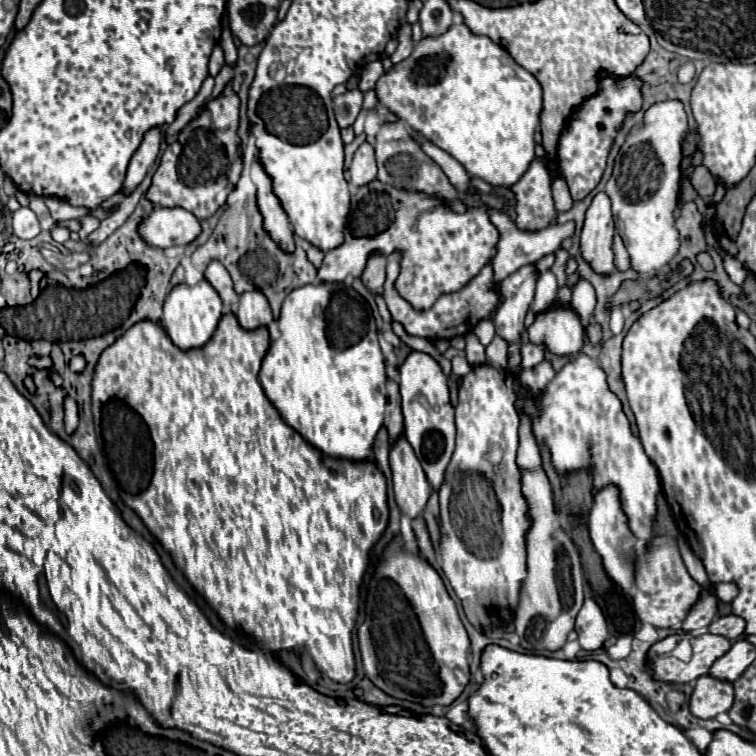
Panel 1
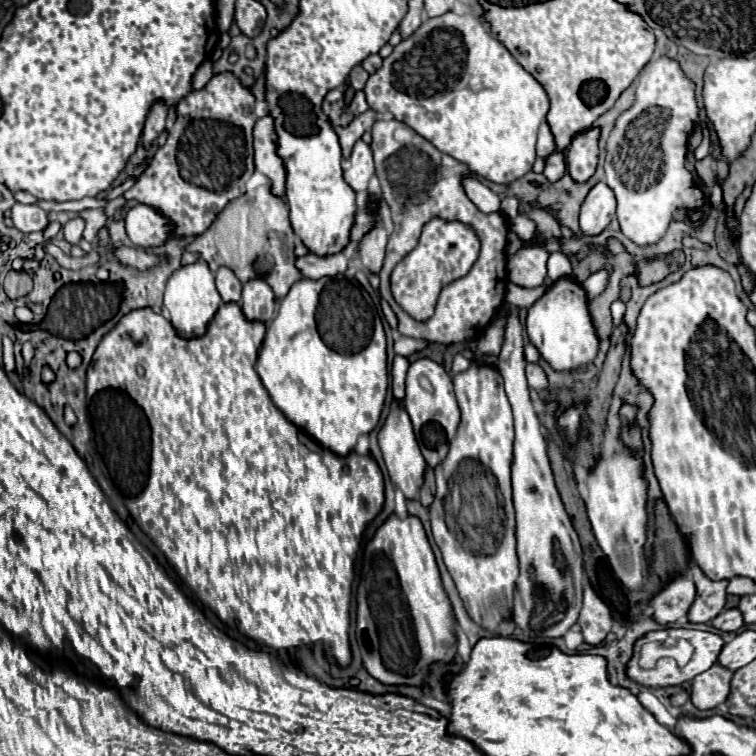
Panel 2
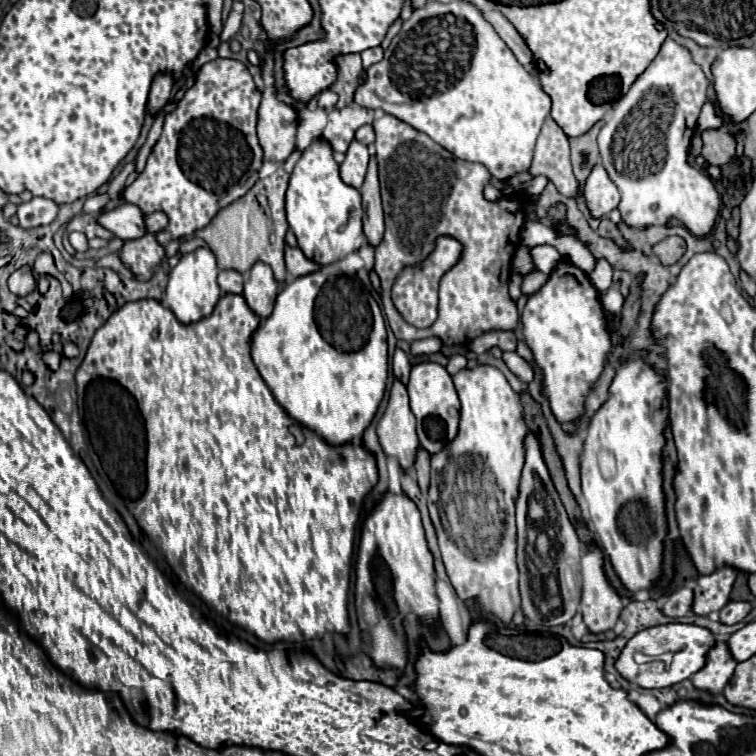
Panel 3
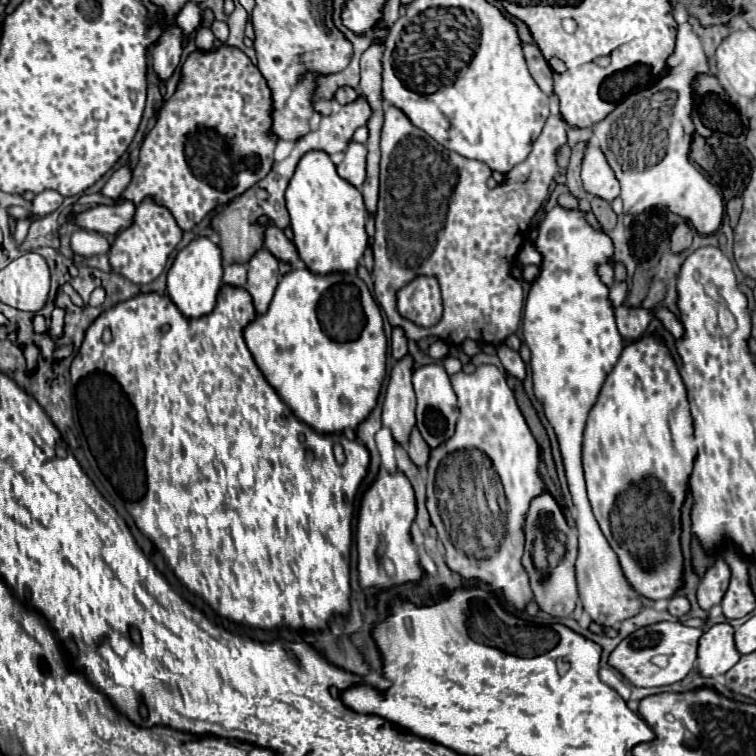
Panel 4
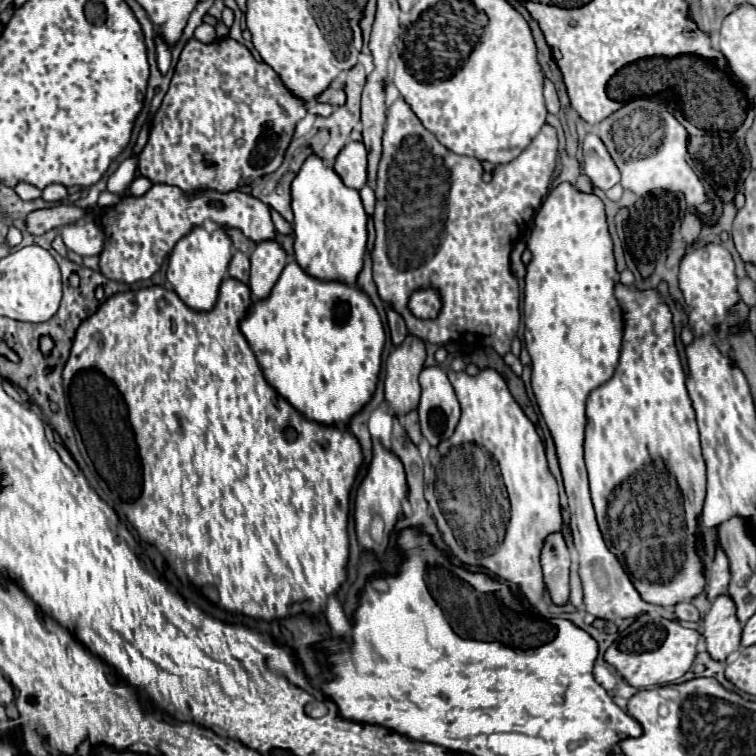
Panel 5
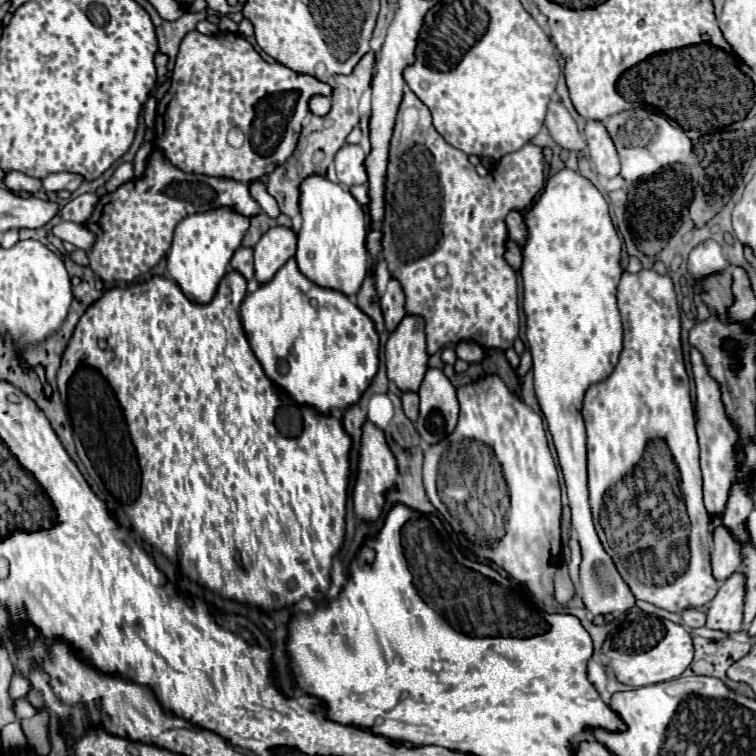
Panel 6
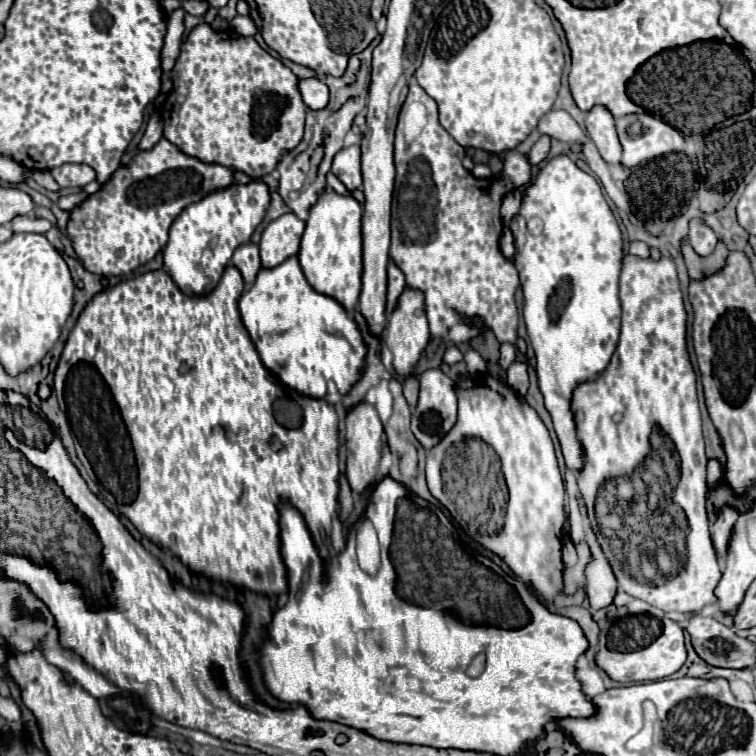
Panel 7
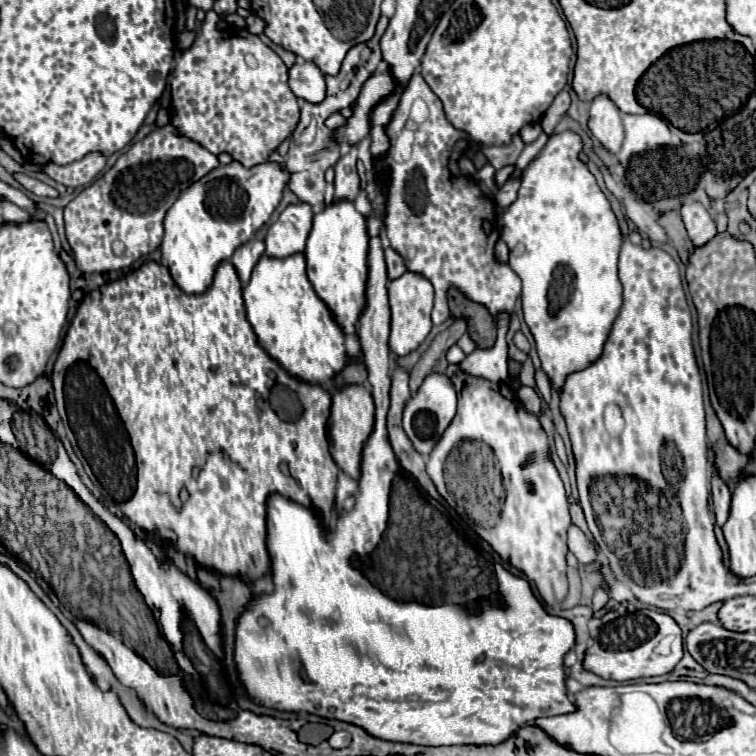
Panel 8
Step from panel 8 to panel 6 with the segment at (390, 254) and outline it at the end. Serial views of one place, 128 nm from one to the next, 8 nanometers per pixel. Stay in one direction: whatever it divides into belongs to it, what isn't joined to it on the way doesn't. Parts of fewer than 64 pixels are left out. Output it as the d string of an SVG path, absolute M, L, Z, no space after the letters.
M390 278L384 294L380 296L380 308L382 308L384 320L386 320L388 332L394 332L398 328L398 324L402 322L402 318L406 316L404 292L400 290L400 284L394 278Z

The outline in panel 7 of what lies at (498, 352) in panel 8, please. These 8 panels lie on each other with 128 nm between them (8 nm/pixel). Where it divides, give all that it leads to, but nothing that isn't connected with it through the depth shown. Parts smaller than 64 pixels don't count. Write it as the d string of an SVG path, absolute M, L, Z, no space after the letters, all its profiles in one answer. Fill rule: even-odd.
M502 344L500 348L500 366L508 368L516 360L516 348L512 344ZM470 348L470 350L464 354L464 362L466 362L467 370L471 376L487 371L485 361L474 348Z

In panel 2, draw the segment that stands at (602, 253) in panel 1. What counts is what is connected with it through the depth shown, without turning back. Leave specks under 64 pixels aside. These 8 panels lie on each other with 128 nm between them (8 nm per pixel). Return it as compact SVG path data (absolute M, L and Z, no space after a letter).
M598 182L586 196L580 210L580 232L586 236L600 234L608 228L610 220L616 216L616 200L612 190Z

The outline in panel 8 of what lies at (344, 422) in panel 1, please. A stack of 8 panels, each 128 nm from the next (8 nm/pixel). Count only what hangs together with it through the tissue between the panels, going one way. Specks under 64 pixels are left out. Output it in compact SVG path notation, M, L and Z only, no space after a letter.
M292 254L288 258L260 258L256 270L252 272L250 284L244 288L244 306L248 322L252 324L258 342L274 358L290 376L300 378L308 384L326 384L336 374L340 374L348 362L346 346L344 346L344 332L336 322L330 308L318 298L312 290L312 284L306 276L306 260L302 254Z

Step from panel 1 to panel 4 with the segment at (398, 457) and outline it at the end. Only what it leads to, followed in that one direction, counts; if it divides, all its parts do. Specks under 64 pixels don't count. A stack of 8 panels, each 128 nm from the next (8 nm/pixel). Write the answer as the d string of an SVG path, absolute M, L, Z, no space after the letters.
M406 356L392 366L382 410L382 426L392 432L394 442L400 446L408 444L410 432L416 424L414 408L416 398L412 390L412 358Z

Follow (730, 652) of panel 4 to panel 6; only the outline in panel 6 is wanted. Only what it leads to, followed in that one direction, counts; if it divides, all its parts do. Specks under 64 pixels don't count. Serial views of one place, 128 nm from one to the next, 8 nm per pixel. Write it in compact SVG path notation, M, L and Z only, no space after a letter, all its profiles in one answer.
M740 572L724 580L708 606L706 628L722 630L726 634L742 632L742 604L744 604L744 578Z

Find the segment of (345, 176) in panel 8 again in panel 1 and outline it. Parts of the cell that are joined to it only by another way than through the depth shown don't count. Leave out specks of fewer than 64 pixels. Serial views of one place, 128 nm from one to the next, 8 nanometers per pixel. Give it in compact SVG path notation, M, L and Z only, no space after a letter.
M364 142L356 154L354 154L354 160L350 164L350 180L354 186L364 186L368 182L372 182L376 178L376 158L374 158L374 148Z

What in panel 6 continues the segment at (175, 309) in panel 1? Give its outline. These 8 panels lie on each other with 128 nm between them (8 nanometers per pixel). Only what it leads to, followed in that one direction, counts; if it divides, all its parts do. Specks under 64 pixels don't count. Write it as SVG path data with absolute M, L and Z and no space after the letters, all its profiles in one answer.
M210 210L204 214L192 214L176 226L172 248L166 256L166 274L170 274L170 278L182 288L188 300L208 304L214 298L218 282L226 274L232 254L240 248L248 224L248 218L232 214L232 210Z

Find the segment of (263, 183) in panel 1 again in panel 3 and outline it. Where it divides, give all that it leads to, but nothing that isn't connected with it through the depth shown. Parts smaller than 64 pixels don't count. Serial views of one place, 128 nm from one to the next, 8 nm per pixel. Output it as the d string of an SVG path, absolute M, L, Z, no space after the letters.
M266 56L262 66L264 94L258 110L258 140L264 150L264 160L284 164L296 148L296 110L276 100L272 78L272 56Z

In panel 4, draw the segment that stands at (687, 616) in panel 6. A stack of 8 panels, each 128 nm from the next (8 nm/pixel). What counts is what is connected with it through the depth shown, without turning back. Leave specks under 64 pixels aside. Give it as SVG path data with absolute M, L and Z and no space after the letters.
M672 596L670 598L670 604L668 604L668 612L672 614L672 616L684 616L684 614L688 614L688 610L690 610L690 602L688 602L688 598L686 596Z

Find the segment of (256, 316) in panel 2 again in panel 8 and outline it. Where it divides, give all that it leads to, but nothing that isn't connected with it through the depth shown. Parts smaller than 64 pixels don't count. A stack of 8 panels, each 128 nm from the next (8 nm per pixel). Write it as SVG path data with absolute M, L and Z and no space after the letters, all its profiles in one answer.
M290 204L268 228L266 256L286 258L304 250L308 232L312 228L312 208L308 204Z

